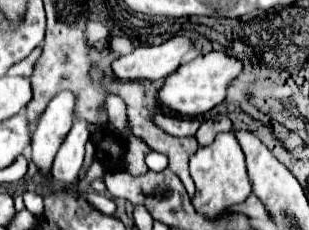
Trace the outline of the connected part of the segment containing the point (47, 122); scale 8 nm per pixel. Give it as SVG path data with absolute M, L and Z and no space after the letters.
M60 92L48 104L44 114L38 120L38 126L32 136L32 162L38 166L38 172L44 176L50 174L52 160L64 142L66 134L72 128L72 110L74 110L74 94Z

